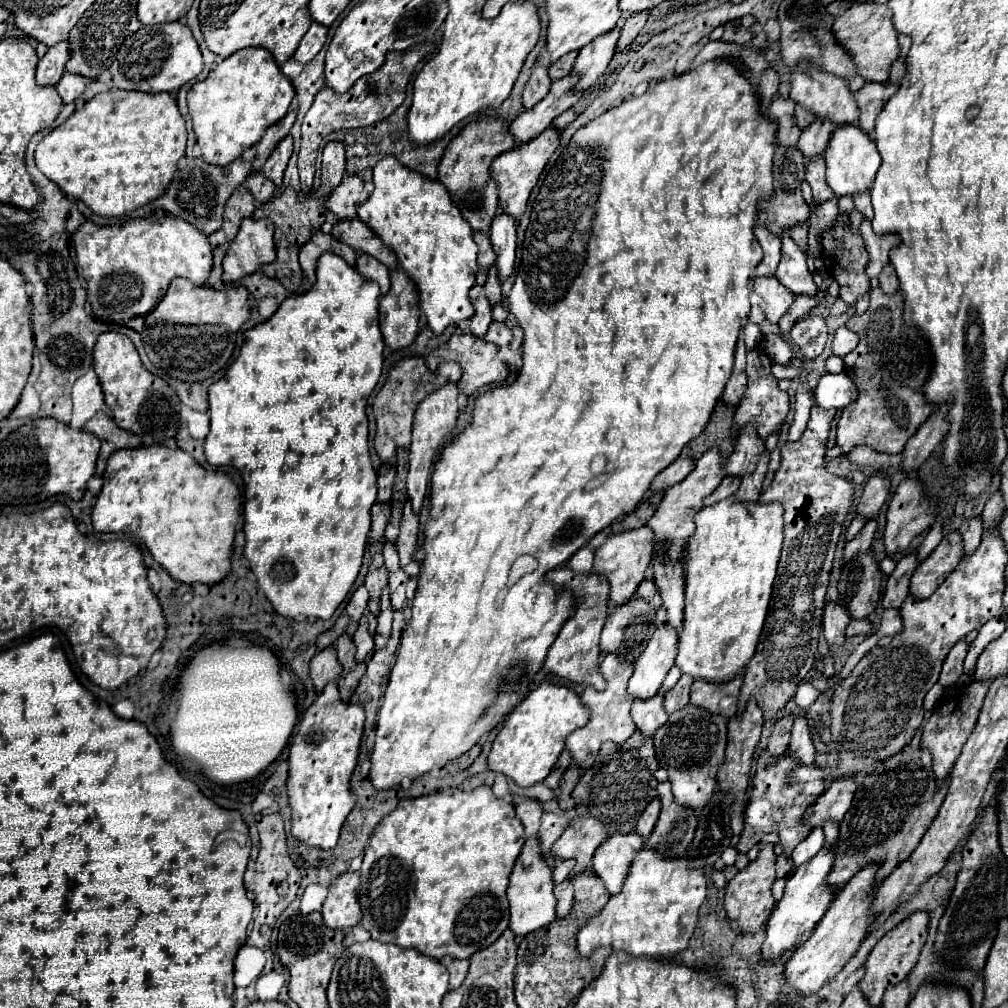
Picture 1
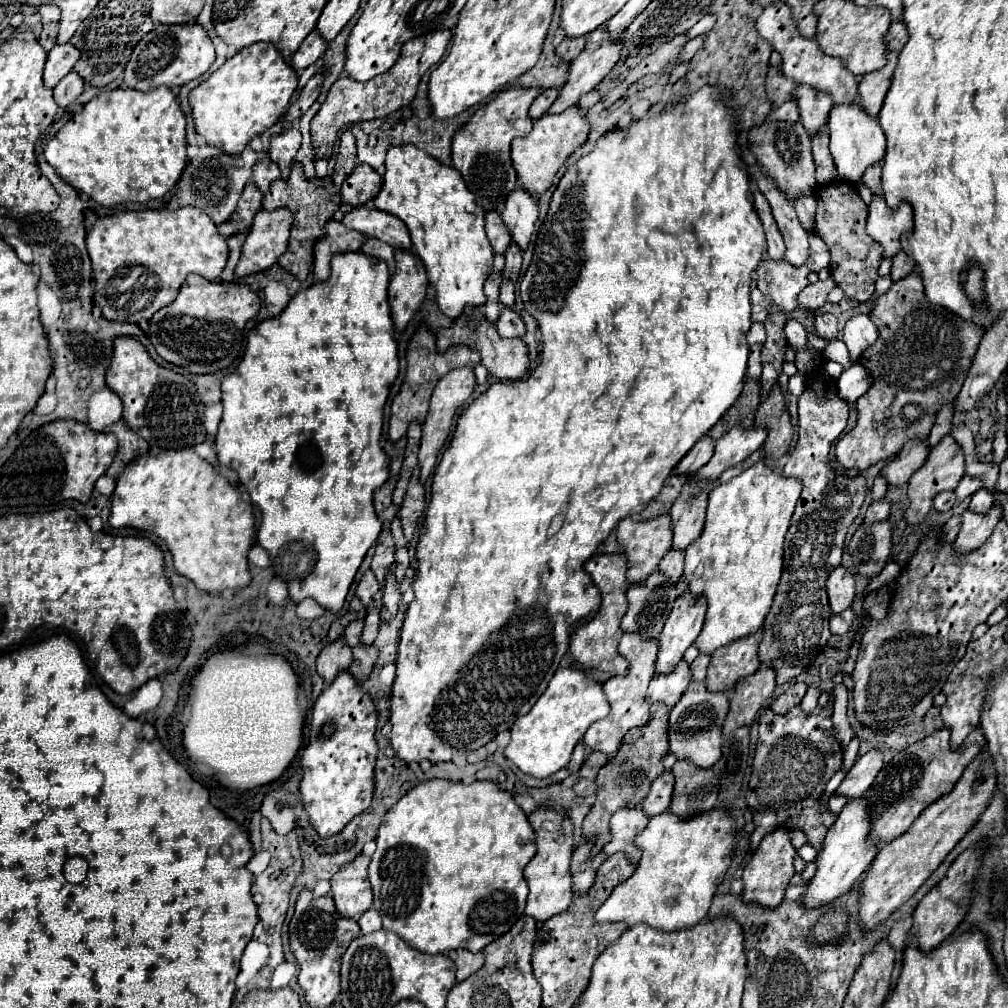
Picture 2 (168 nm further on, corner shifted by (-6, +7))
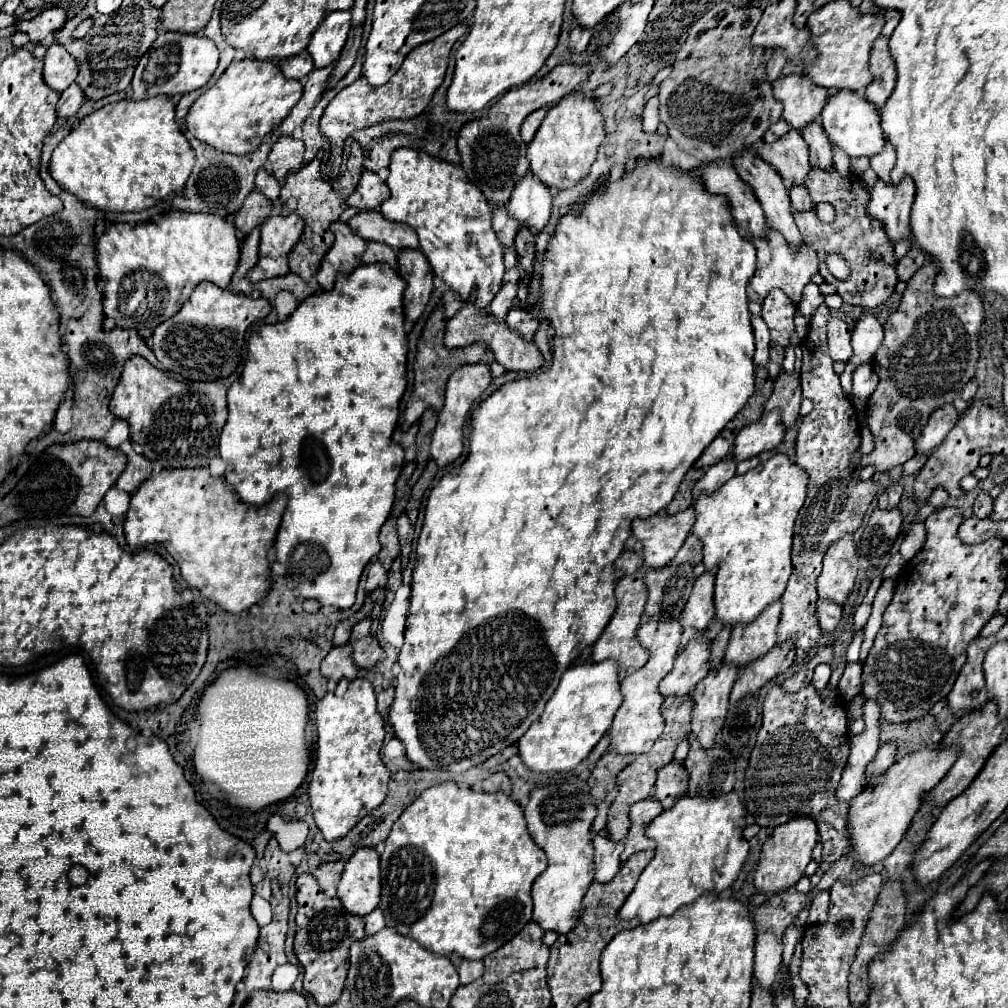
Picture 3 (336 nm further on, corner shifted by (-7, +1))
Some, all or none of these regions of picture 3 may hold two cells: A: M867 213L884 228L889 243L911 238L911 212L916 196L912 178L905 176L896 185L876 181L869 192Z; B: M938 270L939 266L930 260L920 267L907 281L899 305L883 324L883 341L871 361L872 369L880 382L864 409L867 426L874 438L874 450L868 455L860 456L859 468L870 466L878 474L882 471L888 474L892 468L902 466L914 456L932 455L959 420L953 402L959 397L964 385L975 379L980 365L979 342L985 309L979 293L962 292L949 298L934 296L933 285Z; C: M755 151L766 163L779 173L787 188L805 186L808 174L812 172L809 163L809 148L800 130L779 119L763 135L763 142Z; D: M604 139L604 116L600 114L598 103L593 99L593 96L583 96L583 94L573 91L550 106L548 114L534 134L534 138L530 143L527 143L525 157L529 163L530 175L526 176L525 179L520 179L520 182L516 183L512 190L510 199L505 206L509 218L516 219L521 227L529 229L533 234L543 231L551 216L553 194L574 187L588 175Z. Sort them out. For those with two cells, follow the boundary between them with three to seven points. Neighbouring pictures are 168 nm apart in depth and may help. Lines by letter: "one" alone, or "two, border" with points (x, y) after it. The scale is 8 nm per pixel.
A: one
B: two, border (952, 404), (948, 403), (940, 406), (930, 415), (912, 447), (915, 455)
C: two, border (791, 128), (770, 142), (763, 142)
D: two, border (530, 175), (538, 178), (554, 192)

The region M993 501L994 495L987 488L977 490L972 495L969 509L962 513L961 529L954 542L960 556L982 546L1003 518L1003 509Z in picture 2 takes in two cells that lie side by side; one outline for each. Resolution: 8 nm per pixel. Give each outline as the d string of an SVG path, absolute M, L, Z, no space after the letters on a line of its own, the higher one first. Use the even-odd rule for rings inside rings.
M982 488L972 495L969 510L975 513L987 513L988 509L992 508L993 501L995 501L993 493L987 488Z
M993 504L992 508L984 514L969 509L963 511L961 529L954 542L956 552L963 556L972 549L982 546L1002 518L1003 509L999 504Z

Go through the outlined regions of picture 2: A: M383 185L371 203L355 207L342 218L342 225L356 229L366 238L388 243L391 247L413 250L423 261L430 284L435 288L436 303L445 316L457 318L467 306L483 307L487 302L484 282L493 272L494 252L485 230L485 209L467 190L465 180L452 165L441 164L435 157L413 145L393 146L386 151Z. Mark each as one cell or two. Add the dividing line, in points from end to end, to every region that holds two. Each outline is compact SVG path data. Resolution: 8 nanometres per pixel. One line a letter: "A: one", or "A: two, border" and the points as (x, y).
A: two, border (370, 203), (381, 210), (393, 214), (406, 226), (412, 249)

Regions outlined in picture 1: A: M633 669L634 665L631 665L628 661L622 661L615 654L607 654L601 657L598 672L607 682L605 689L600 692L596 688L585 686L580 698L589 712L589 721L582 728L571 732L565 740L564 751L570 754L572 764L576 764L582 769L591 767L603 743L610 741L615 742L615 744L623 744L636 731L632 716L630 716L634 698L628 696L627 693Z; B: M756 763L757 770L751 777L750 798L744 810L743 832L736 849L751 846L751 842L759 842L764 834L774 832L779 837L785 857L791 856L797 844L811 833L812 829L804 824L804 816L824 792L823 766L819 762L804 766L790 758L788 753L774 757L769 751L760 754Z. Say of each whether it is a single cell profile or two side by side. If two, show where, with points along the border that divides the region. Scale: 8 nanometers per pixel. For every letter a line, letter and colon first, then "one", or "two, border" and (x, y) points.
A: one
B: one

